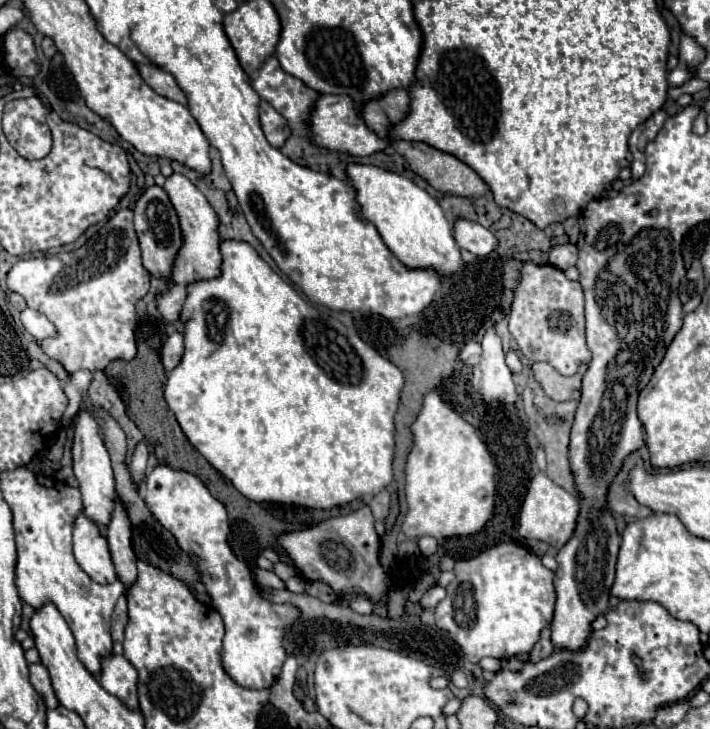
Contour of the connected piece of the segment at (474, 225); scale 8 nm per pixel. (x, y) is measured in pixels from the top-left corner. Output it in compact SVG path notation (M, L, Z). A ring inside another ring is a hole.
M456 218L454 220L454 240L460 248L476 254L476 256L486 256L492 250L496 250L498 240L490 230L480 226L478 222L466 220L466 218Z

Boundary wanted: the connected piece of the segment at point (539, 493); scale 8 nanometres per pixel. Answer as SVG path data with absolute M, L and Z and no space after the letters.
M538 472L530 480L530 488L526 492L526 498L522 502L520 518L518 518L518 534L522 538L540 538L550 542L556 550L560 550L568 540L570 534L576 526L576 516L578 516L578 498L558 484L554 484L546 474Z

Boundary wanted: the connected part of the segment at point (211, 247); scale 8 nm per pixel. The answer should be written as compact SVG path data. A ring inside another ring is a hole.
M174 172L172 176L168 176L166 184L164 184L164 190L168 192L170 202L174 204L174 208L178 212L178 218L182 222L184 246L178 252L178 258L174 262L174 274L172 274L172 284L174 286L158 298L158 310L162 312L164 318L172 320L176 324L176 328L182 332L184 326L180 324L180 308L182 308L182 302L186 298L186 286L194 280L200 280L200 278L214 278L214 276L218 276L218 270L220 270L220 262L222 262L220 250L218 250L220 238L218 238L218 232L216 232L218 230L218 216L214 214L212 206L204 198L204 194L184 174Z

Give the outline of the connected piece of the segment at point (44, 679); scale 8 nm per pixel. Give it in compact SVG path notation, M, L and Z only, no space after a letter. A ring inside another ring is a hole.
M30 664L28 670L30 670L30 684L40 694L44 704L48 708L58 706L58 700L54 696L54 690L52 690L52 684L50 684L50 678L48 678L48 670L42 664Z

